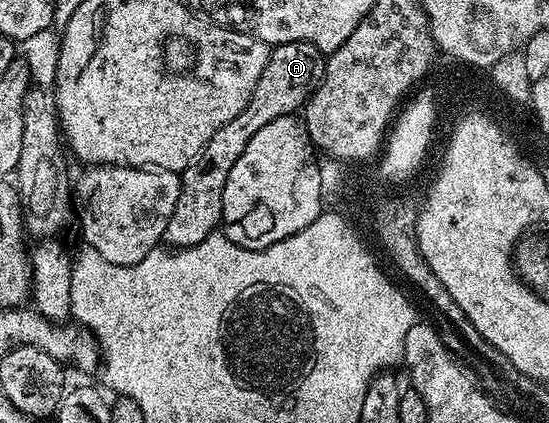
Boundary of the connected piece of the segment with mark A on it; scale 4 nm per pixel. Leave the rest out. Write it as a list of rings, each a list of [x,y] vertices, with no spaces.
[[[288,42],[270,49],[267,68],[263,68],[263,76],[259,76],[259,84],[255,84],[255,92],[251,92],[247,108],[243,108],[235,120],[227,120],[227,124],[223,124],[223,128],[219,128],[219,132],[207,140],[197,159],[180,171],[179,201],[175,203],[175,212],[171,212],[171,220],[167,220],[164,236],[164,241],[170,247],[199,244],[221,226],[223,184],[227,184],[227,176],[231,176],[235,160],[239,160],[248,141],[265,124],[280,117],[296,115],[304,107],[314,88],[321,84],[325,74],[325,59],[324,53],[305,42]]]

